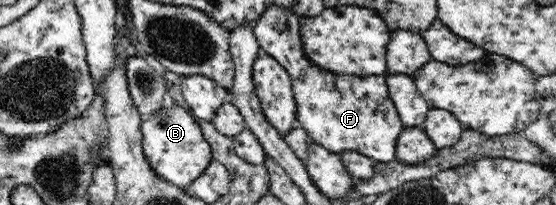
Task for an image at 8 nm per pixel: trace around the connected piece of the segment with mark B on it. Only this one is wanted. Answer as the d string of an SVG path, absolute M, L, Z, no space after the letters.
M171 105L171 107L161 106L154 113L145 114L142 119L140 130L144 153L152 163L153 170L156 170L157 175L165 181L186 189L212 164L212 146L204 137L203 129L199 129L195 114L191 115L187 109L179 105Z

